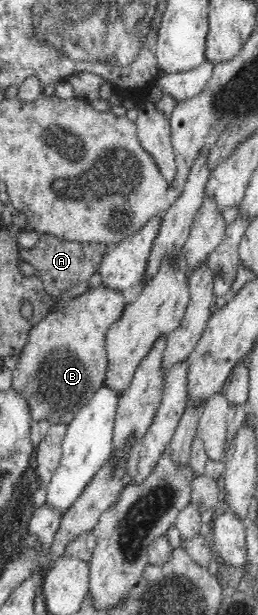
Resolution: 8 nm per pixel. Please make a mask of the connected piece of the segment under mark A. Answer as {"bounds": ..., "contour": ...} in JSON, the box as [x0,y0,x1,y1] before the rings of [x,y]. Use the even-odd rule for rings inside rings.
{"bounds":[18,232,110,299],"contour":[[[43,232],[39,233],[39,242],[34,248],[27,250],[19,245],[18,252],[20,257],[35,269],[34,275],[41,278],[45,291],[56,299],[74,285],[89,280],[99,270],[103,256],[109,248],[110,245],[104,243],[65,241]]]}

